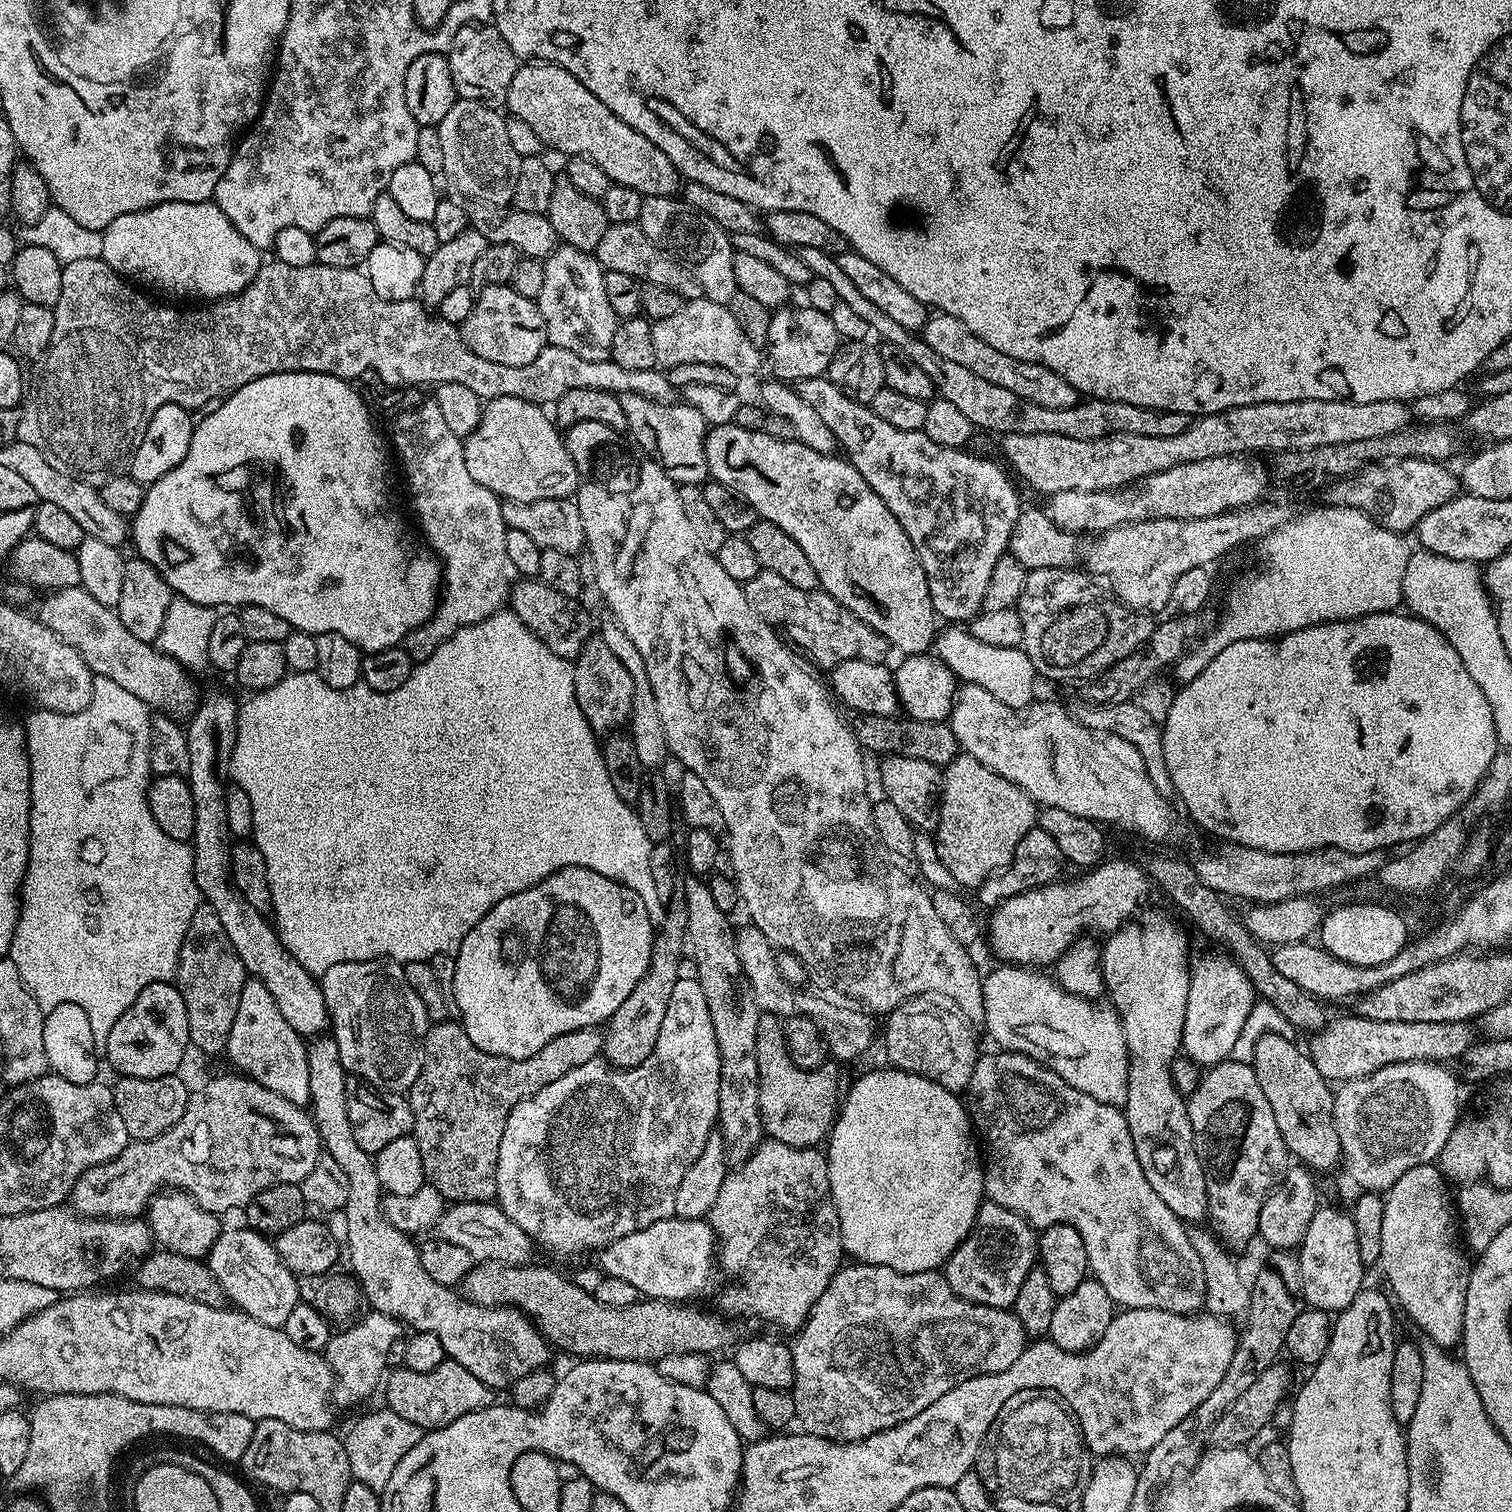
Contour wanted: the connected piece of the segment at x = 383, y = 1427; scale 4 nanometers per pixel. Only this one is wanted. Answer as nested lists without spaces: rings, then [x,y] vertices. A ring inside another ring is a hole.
[[[381,1410],[368,1412],[343,1437],[346,1458],[350,1458],[350,1470],[355,1483],[370,1486],[378,1494],[384,1491],[386,1482],[390,1482],[390,1474],[394,1474],[394,1466],[406,1458],[406,1453],[424,1437],[425,1429],[414,1426],[406,1418],[398,1414]]]

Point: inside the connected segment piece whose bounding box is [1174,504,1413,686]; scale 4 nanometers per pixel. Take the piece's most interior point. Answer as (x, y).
(1335, 563)

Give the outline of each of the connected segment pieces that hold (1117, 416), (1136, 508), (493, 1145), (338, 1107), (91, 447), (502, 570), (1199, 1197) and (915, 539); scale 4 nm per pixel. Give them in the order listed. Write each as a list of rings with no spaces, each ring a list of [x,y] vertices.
[[[799,249],[799,256],[806,266],[810,266],[813,276],[823,278],[838,290],[840,303],[856,311],[868,323],[869,329],[876,332],[885,344],[892,344],[907,356],[934,382],[936,396],[951,402],[958,411],[966,414],[977,429],[989,428],[992,432],[1007,434],[1058,434],[1066,438],[1079,440],[1097,440],[1114,434],[1142,434],[1142,438],[1174,438],[1174,434],[1182,434],[1190,423],[1190,417],[1181,412],[1159,412],[1156,408],[1134,406],[1130,402],[1114,402],[1113,400],[1081,399],[1074,406],[1062,410],[1050,410],[1046,406],[1038,406],[1034,402],[1026,402],[1018,398],[1018,394],[1010,394],[1010,390],[1002,390],[1002,386],[994,386],[994,382],[986,382],[986,378],[978,378],[966,366],[958,362],[950,362],[950,358],[942,358],[942,354],[934,354],[930,346],[915,332],[908,332],[906,326],[898,326],[874,302],[862,298],[862,294],[854,287],[854,282],[842,274],[836,257],[826,250]]]
[[[1215,456],[1201,462],[1182,463],[1170,470],[1148,476],[1144,484],[1106,491],[1064,490],[1053,493],[1046,504],[1051,521],[1059,529],[1076,535],[1082,531],[1099,534],[1118,525],[1142,520],[1160,519],[1197,520],[1217,516],[1231,510],[1249,507],[1261,501],[1270,474],[1267,467],[1244,456]]]
[[[455,1019],[433,1023],[424,1036],[420,1073],[406,1093],[408,1105],[412,1107],[414,1114],[411,1135],[415,1136],[418,1142],[418,1150],[422,1150],[425,1181],[431,1184],[434,1190],[438,1190],[438,1194],[442,1194],[448,1202],[487,1204],[495,1201],[498,1146],[502,1146],[502,1130],[506,1130],[506,1118],[510,1118],[510,1110],[514,1110],[514,1106],[518,1106],[518,1102],[524,1097],[542,1090],[542,1086],[558,1082],[558,1078],[574,1070],[574,1066],[583,1066],[585,1062],[597,1059],[603,1046],[604,1032],[599,1027],[570,1030],[546,1042],[546,1046],[538,1050],[538,1054],[515,1060],[486,1054],[486,1050],[478,1050],[478,1046],[470,1042],[463,1024]]]
[[[321,1034],[307,1045],[308,1049],[308,1065],[310,1066],[310,1094],[312,1095],[310,1101],[310,1111],[313,1120],[316,1121],[316,1129],[320,1135],[320,1142],[323,1151],[330,1157],[334,1158],[334,1162],[338,1162],[338,1166],[342,1166],[342,1170],[348,1176],[350,1182],[350,1198],[346,1198],[346,1206],[343,1208],[343,1215],[348,1215],[348,1244],[346,1240],[346,1252],[352,1255],[352,1268],[350,1267],[351,1275],[356,1277],[356,1281],[360,1284],[360,1288],[364,1291],[364,1298],[367,1307],[374,1312],[381,1312],[390,1318],[403,1322],[405,1325],[409,1324],[409,1329],[418,1332],[433,1332],[438,1334],[438,1339],[442,1342],[442,1350],[444,1351],[447,1359],[458,1362],[458,1366],[466,1366],[466,1370],[470,1370],[470,1374],[474,1374],[474,1378],[478,1378],[482,1382],[486,1382],[486,1386],[493,1390],[499,1388],[507,1389],[518,1378],[522,1378],[526,1374],[530,1374],[534,1370],[545,1367],[549,1362],[548,1352],[550,1353],[550,1345],[545,1340],[544,1335],[536,1329],[535,1324],[524,1315],[518,1308],[491,1308],[490,1306],[478,1306],[472,1304],[469,1300],[464,1299],[463,1295],[456,1288],[447,1288],[444,1284],[434,1282],[434,1278],[430,1278],[430,1274],[426,1274],[426,1266],[422,1266],[420,1261],[420,1249],[414,1243],[412,1245],[413,1237],[409,1233],[402,1230],[394,1230],[394,1226],[390,1226],[390,1222],[386,1222],[384,1213],[382,1211],[382,1189],[378,1182],[378,1174],[376,1173],[376,1161],[373,1153],[362,1150],[362,1146],[358,1146],[358,1142],[354,1142],[354,1130],[350,1130],[350,1118],[346,1114],[346,1082],[350,1078],[348,1073],[345,1072],[342,1062],[338,1058],[338,1042],[333,1040],[331,1035]]]
[[[100,257],[79,259],[64,265],[62,270],[62,298],[58,298],[54,309],[54,338],[50,338],[50,346],[46,349],[42,359],[39,361],[40,369],[32,376],[32,385],[28,388],[28,397],[20,408],[20,421],[16,431],[16,439],[27,445],[37,447],[45,456],[47,462],[59,471],[65,472],[72,479],[99,486],[110,478],[121,475],[131,465],[132,455],[138,450],[138,442],[142,442],[142,434],[146,434],[146,426],[150,426],[150,418],[154,418],[154,410],[158,406],[177,404],[189,410],[197,410],[203,404],[211,405],[232,392],[238,391],[246,382],[254,382],[263,376],[269,376],[275,372],[317,372],[318,374],[330,374],[337,376],[340,380],[349,382],[363,377],[366,372],[376,372],[382,377],[386,384],[393,386],[421,386],[429,384],[435,386],[446,382],[458,382],[458,386],[466,386],[474,390],[474,394],[480,396],[481,401],[487,402],[494,398],[522,398],[541,406],[555,405],[562,394],[569,390],[606,390],[607,392],[629,392],[630,394],[642,394],[654,402],[671,404],[677,399],[677,389],[672,387],[667,375],[663,371],[651,368],[650,370],[626,370],[626,366],[618,366],[611,358],[606,360],[587,360],[574,350],[562,350],[562,346],[548,344],[534,362],[526,362],[526,366],[501,366],[499,362],[486,362],[486,358],[478,358],[474,350],[464,340],[461,329],[457,325],[437,318],[435,315],[428,316],[429,309],[419,299],[410,300],[384,300],[374,290],[367,271],[360,268],[335,268],[315,262],[306,266],[286,266],[286,262],[275,258],[270,262],[261,263],[258,274],[236,296],[229,296],[227,300],[217,300],[205,303],[204,308],[196,308],[193,312],[183,312],[180,308],[167,308],[164,304],[155,304],[148,296],[143,296],[139,287],[133,286],[125,277],[118,275],[105,260]]]
[[[421,402],[416,408],[409,408],[395,417],[396,425],[392,428],[390,444],[394,456],[400,459],[400,468],[404,471],[404,480],[408,483],[408,496],[412,499],[412,508],[420,519],[420,528],[428,535],[427,547],[431,549],[442,569],[442,595],[437,603],[435,614],[421,628],[416,628],[405,638],[402,647],[408,651],[413,662],[430,658],[442,642],[446,642],[459,628],[482,622],[501,611],[509,603],[512,585],[518,577],[514,562],[506,550],[508,525],[502,518],[501,499],[486,486],[478,486],[466,470],[464,441],[446,426],[442,410],[435,402]]]
[[[1152,912],[1141,924],[1129,922],[1103,941],[1100,962],[1104,969],[1104,986],[1112,992],[1111,1007],[1120,1016],[1128,1047],[1128,1089],[1122,1111],[1130,1126],[1130,1138],[1142,1162],[1146,1182],[1154,1186],[1154,1194],[1174,1210],[1185,1222],[1200,1222],[1208,1210],[1204,1166],[1196,1153],[1194,1134],[1188,1117],[1188,1105],[1172,1079],[1173,1067],[1181,1055],[1182,1022],[1186,1022],[1186,994],[1190,990],[1190,960],[1188,964],[1188,936],[1168,916]]]
[[[827,375],[795,381],[794,387],[802,402],[810,402],[810,406],[818,410],[822,422],[830,426],[830,434],[834,434],[837,445],[848,451],[848,463],[853,464],[862,478],[866,478],[874,494],[886,502],[890,514],[894,514],[902,530],[906,530],[906,538],[910,538],[926,573],[930,602],[937,617],[944,622],[971,622],[975,619],[982,610],[998,560],[1009,551],[1012,531],[1022,511],[1020,496],[1008,481],[1009,473],[992,460],[971,456],[968,450],[938,446],[930,442],[923,430],[907,432],[898,430],[898,426],[890,426],[890,422],[874,414],[872,407],[847,396]]]

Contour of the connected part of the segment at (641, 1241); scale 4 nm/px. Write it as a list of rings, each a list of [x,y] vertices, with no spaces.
[[[675,1215],[610,1242],[606,1247],[599,1249],[599,1256],[601,1273],[630,1282],[630,1286],[639,1290],[641,1297],[649,1300],[692,1302],[695,1301],[695,1296],[700,1296],[707,1290],[708,1283],[712,1280],[712,1264],[714,1268],[714,1261],[718,1256],[718,1245],[707,1219],[681,1220]]]

